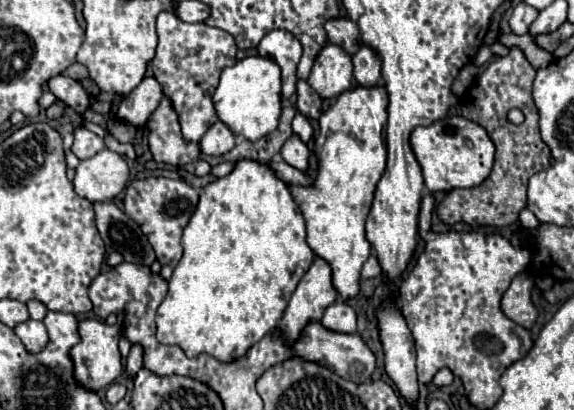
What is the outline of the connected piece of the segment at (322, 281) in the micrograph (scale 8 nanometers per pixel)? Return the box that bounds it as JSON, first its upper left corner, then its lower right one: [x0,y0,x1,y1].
[280,255,338,343]

